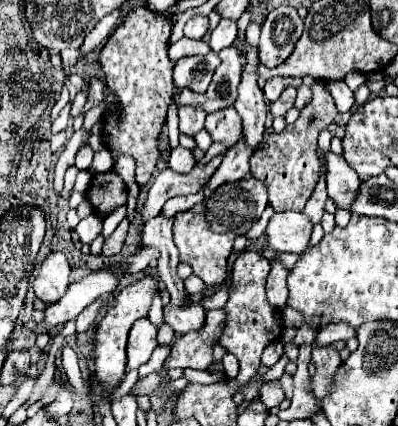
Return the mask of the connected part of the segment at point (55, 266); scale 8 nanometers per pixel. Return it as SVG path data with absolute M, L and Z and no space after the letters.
M50 253L32 273L32 289L46 305L56 303L68 289L70 263L64 253Z

